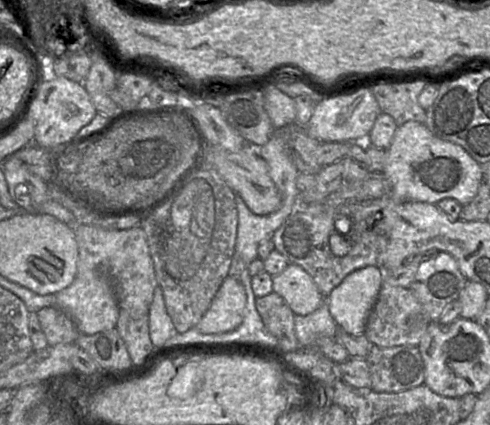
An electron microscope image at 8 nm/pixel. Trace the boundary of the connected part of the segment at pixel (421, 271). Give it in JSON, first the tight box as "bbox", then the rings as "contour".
{"bbox":[365,251,468,346],"contour":[[[441,251],[423,260],[413,281],[406,288],[382,283],[365,327],[365,336],[374,346],[417,346],[429,324],[437,321],[444,308],[458,299],[468,282],[456,259],[447,252]]]}

